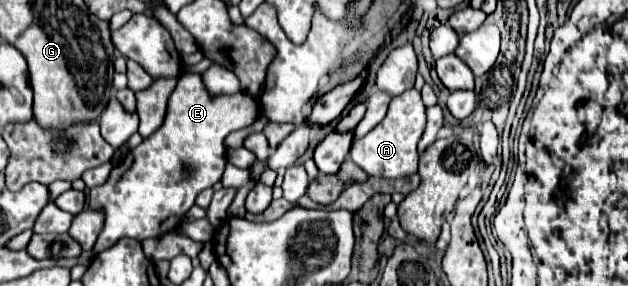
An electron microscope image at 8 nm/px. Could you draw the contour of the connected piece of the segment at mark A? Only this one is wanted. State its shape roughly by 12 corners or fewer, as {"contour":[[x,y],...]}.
{"contour":[[421,94],[391,100],[387,116],[351,144],[369,176],[417,172],[425,130]]}

